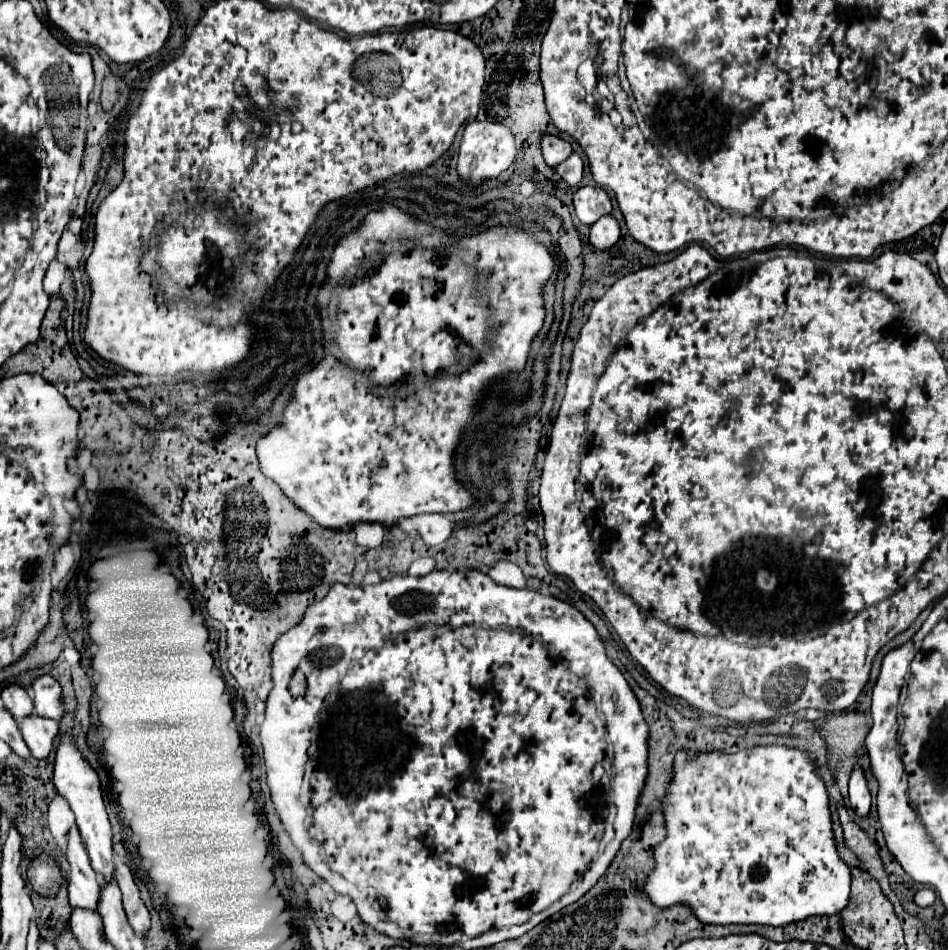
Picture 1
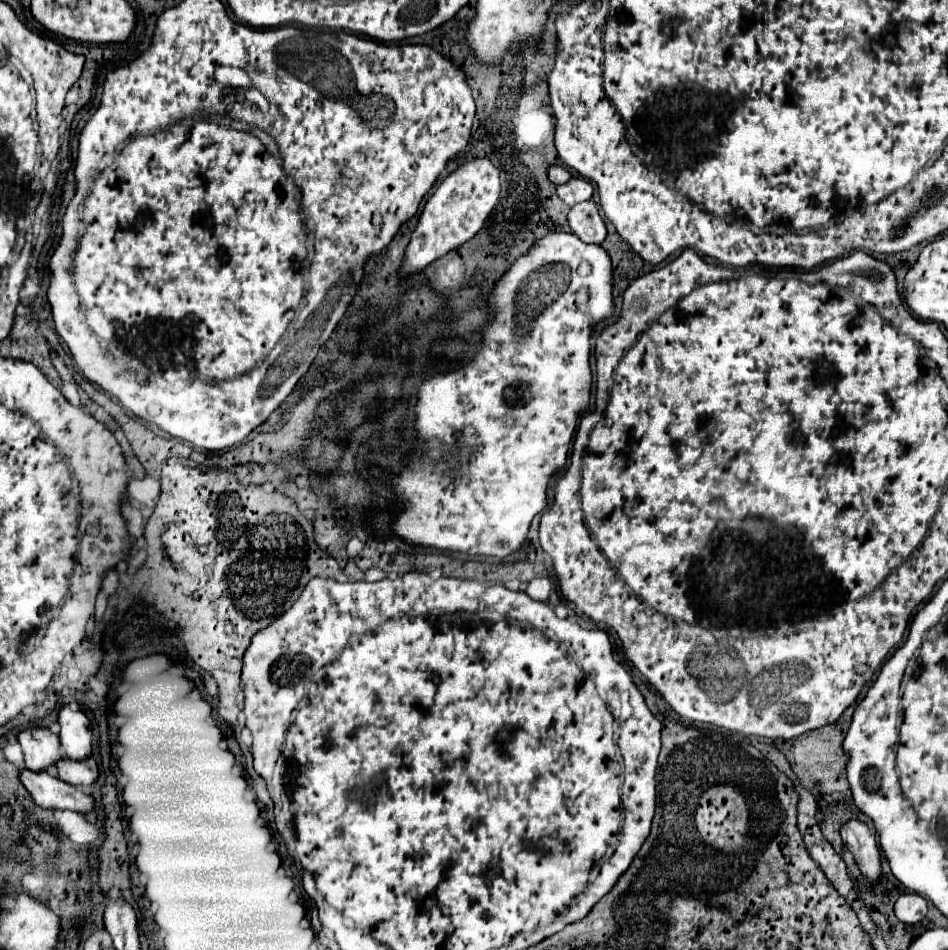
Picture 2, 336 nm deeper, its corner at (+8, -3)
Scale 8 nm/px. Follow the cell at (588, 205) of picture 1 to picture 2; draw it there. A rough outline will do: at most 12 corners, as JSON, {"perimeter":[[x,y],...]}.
{"perimeter":[[593,201],[571,207],[569,227],[585,243],[603,243],[607,227]]}

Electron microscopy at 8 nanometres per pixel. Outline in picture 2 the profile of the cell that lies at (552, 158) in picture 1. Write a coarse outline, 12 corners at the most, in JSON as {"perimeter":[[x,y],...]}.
{"perimeter":[[551,167],[549,179],[563,185],[571,179],[565,167]]}

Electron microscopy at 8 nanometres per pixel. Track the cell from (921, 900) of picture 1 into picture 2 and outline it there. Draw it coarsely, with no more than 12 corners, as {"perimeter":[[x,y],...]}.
{"perimeter":[[905,893],[895,903],[895,915],[915,925],[927,915],[921,895]]}

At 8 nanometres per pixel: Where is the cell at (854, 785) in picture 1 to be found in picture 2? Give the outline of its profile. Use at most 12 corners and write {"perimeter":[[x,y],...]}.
{"perimeter":[[853,819],[841,827],[843,845],[863,877],[879,885],[883,873],[877,837]]}

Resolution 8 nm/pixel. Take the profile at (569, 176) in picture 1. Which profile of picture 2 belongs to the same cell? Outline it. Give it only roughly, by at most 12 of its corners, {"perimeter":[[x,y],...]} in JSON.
{"perimeter":[[573,177],[557,187],[563,203],[573,207],[591,199],[589,181]]}

